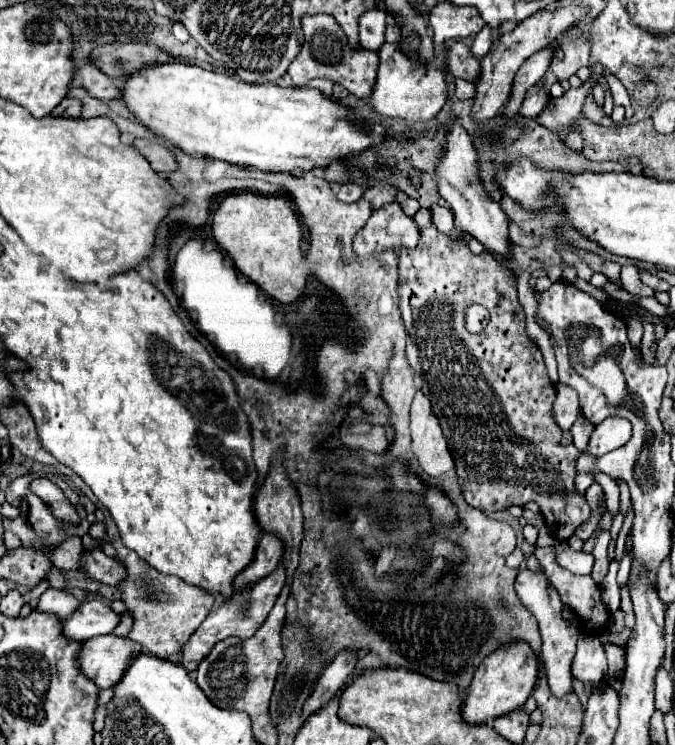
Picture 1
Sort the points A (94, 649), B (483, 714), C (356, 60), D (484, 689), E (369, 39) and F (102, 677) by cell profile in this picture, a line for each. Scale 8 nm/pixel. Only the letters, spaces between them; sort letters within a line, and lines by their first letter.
A F
B D
C
E

